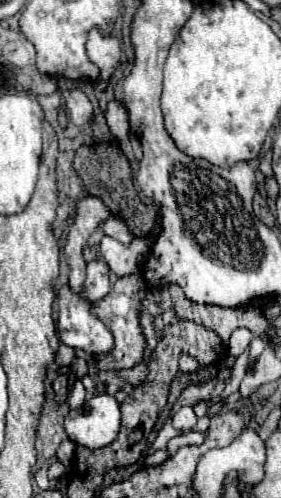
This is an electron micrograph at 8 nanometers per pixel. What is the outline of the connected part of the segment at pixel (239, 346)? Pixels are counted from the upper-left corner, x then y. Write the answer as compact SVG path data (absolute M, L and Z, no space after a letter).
M236 329L236 331L232 333L232 337L230 337L230 347L228 347L228 351L230 351L234 357L242 355L242 353L246 351L250 339L252 339L252 333L250 333L248 329Z

